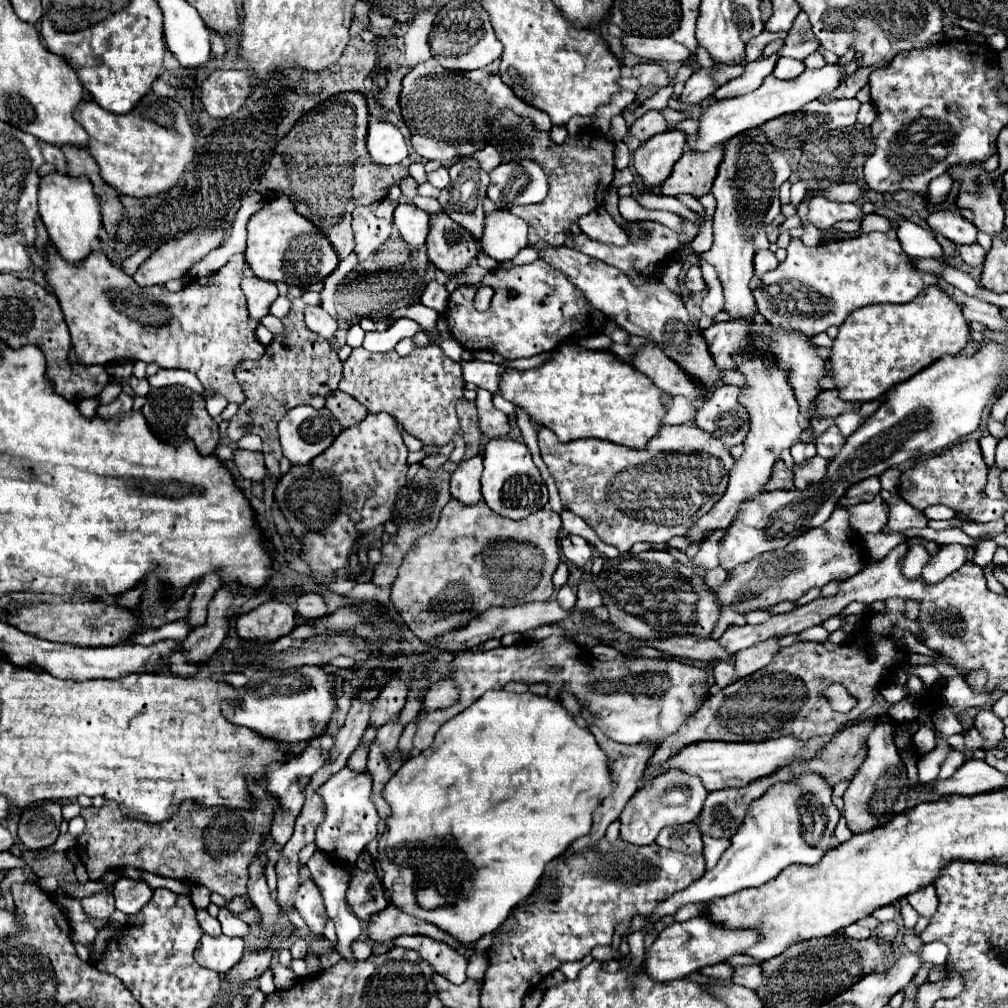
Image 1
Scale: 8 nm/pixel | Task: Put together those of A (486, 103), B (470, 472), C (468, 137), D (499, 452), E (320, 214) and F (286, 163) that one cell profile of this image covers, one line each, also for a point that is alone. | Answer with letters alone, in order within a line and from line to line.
A C
B
D
E F

